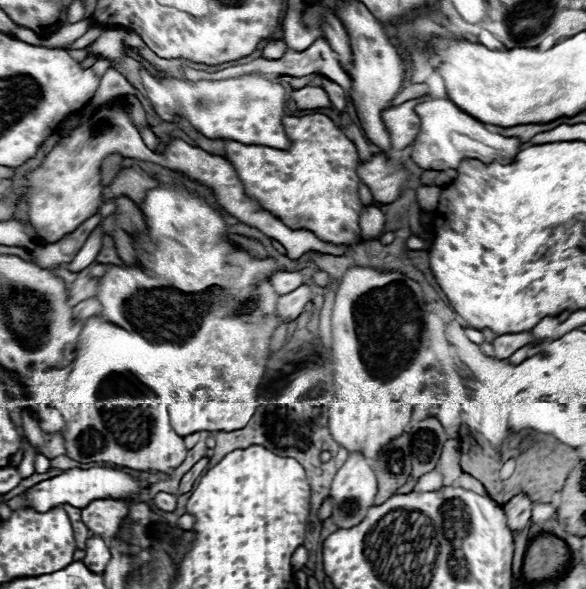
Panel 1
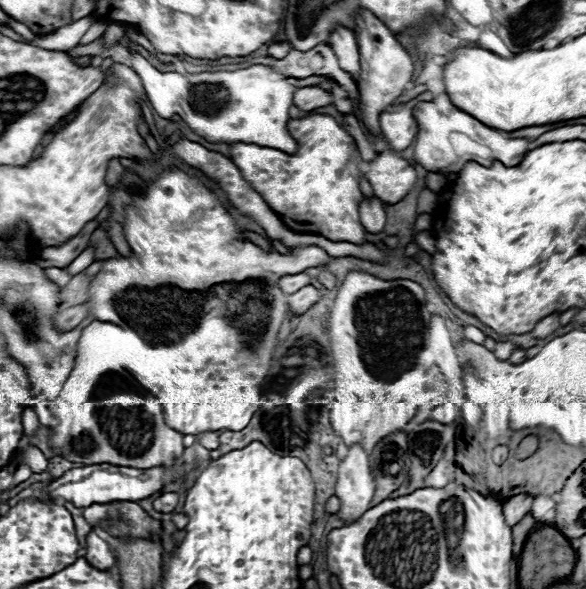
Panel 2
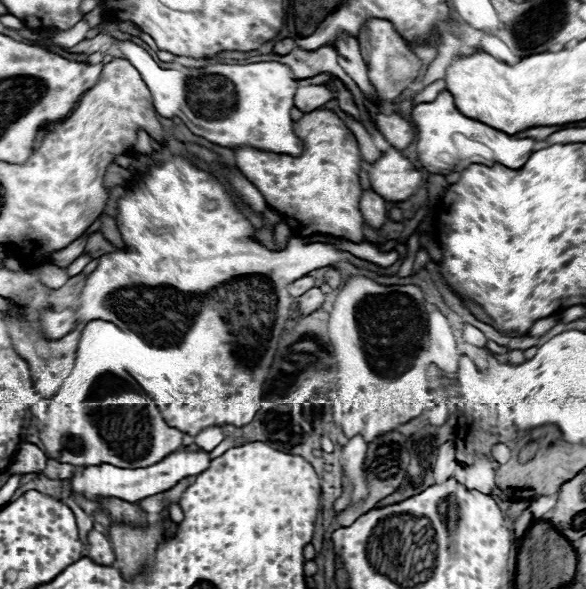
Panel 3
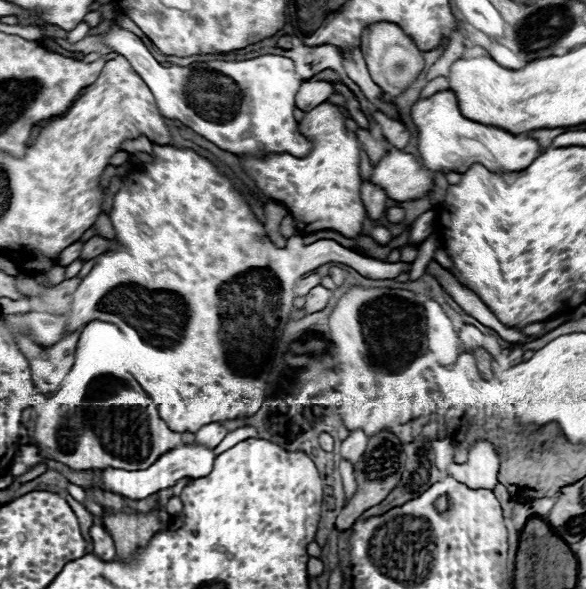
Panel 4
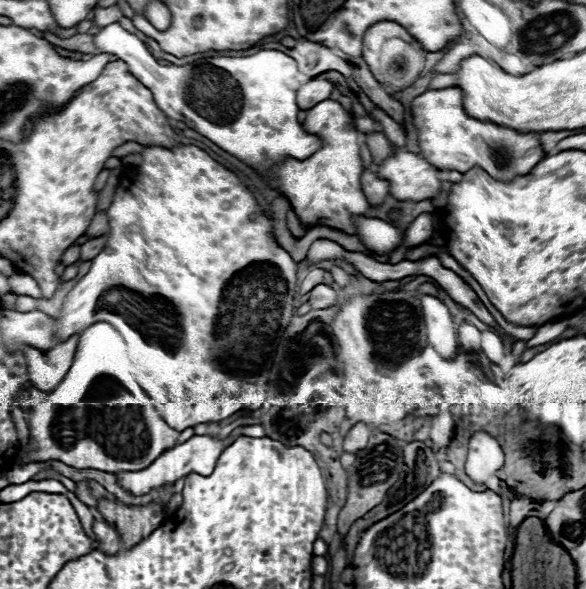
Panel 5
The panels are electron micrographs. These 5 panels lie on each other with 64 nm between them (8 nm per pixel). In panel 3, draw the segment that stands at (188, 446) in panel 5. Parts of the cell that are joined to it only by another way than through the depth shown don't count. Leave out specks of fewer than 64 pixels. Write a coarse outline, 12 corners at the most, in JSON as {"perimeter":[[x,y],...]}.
{"perimeter":[[180,448],[150,468],[90,466],[68,480],[88,500],[140,502],[210,466]]}

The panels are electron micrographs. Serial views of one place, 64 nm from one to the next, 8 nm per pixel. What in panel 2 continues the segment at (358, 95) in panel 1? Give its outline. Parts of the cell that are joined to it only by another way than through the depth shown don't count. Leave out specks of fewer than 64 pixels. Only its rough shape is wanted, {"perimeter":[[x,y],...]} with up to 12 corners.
{"perimeter":[[374,14],[356,16],[366,128],[402,94],[414,60]]}

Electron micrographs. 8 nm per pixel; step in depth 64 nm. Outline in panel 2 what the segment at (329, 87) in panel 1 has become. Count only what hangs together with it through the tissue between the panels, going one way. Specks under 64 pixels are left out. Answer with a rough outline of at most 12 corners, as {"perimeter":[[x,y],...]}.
{"perimeter":[[332,86],[332,98],[340,112],[352,114],[348,92]]}

